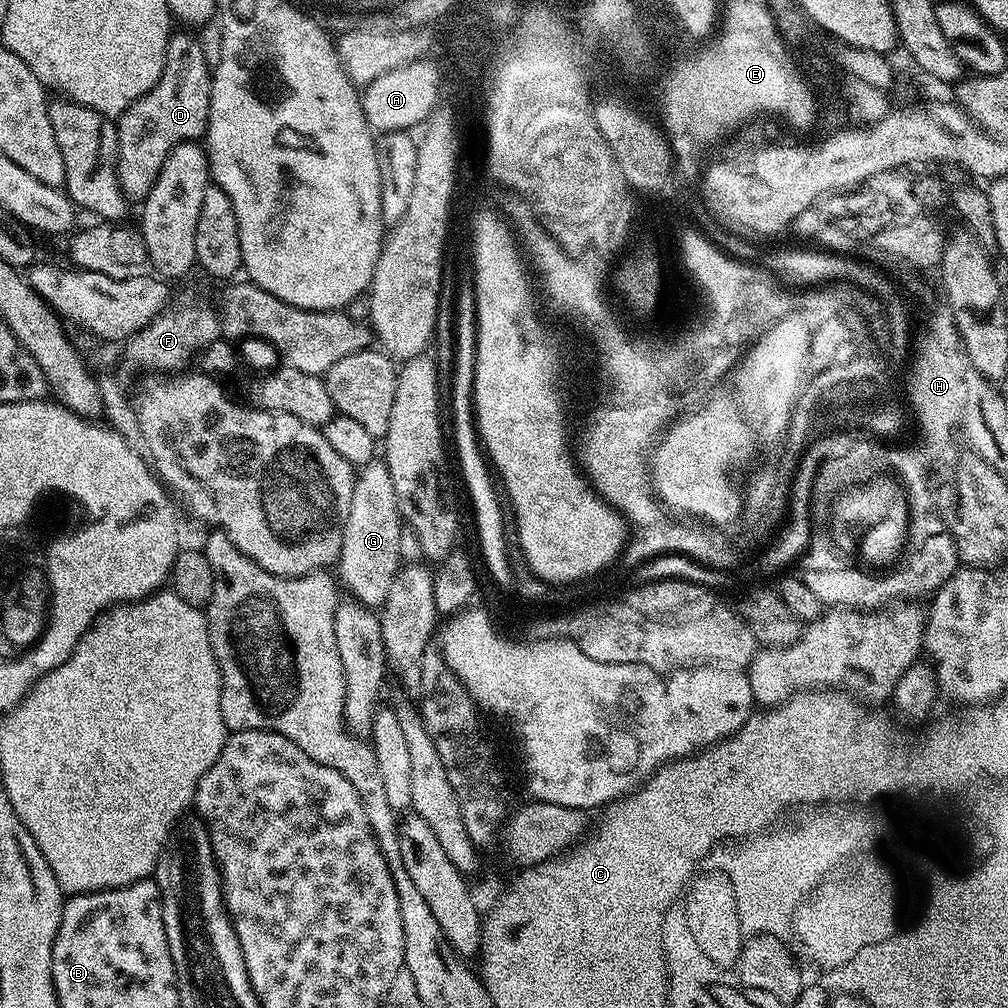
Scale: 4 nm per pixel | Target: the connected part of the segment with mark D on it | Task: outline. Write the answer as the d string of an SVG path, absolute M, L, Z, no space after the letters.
M173 31L158 82L116 120L120 186L129 201L140 202L150 194L174 146L199 141L208 131L212 93L210 60L208 64L203 46L188 32L191 31Z

